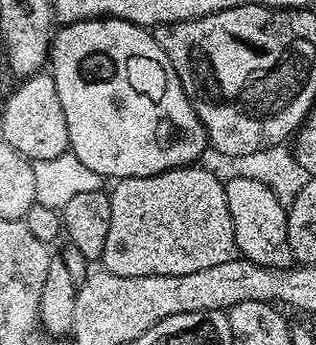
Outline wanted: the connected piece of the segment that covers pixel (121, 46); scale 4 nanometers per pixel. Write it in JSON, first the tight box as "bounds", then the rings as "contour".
{"bounds":[50,17,209,180],"contour":[[[101,17],[98,19],[84,19],[80,23],[69,23],[61,26],[55,34],[51,36],[50,50],[50,74],[54,85],[58,89],[58,101],[62,101],[62,113],[66,113],[66,129],[68,130],[68,145],[71,154],[86,165],[86,169],[94,169],[94,173],[113,180],[121,179],[141,179],[147,175],[157,175],[163,171],[169,171],[175,167],[186,167],[197,162],[196,159],[203,153],[204,147],[209,146],[207,134],[200,119],[196,116],[196,111],[192,107],[192,102],[186,97],[186,93],[180,84],[178,73],[170,65],[166,53],[158,45],[155,34],[151,30],[142,28],[136,23],[131,23],[125,19],[109,19]]]}

